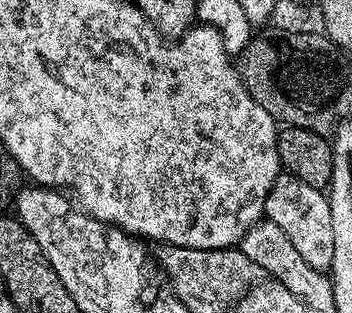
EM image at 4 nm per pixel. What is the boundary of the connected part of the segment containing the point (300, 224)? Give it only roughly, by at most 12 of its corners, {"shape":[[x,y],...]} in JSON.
{"shape":[[284,172],[266,196],[310,268],[331,271],[327,193]]}

